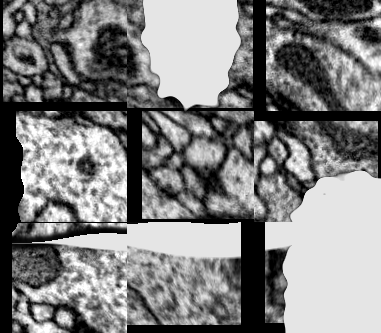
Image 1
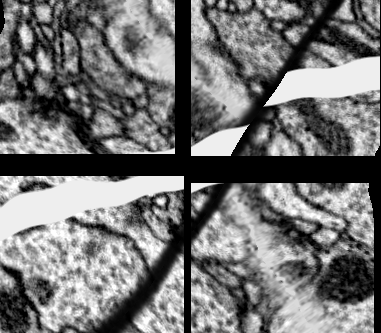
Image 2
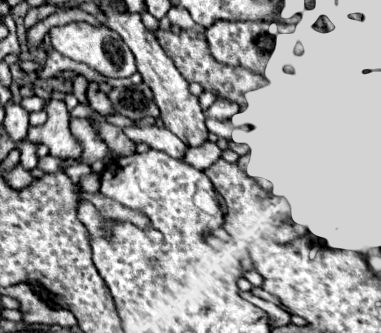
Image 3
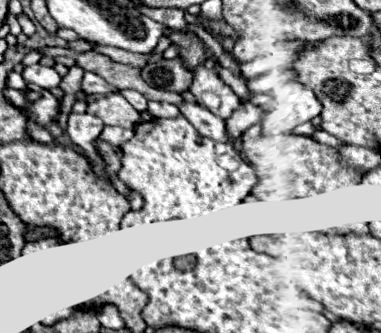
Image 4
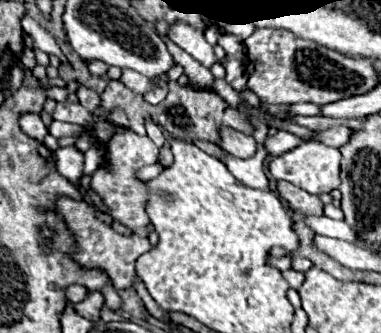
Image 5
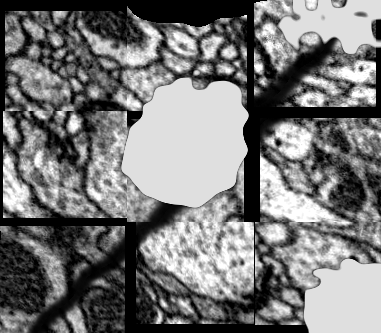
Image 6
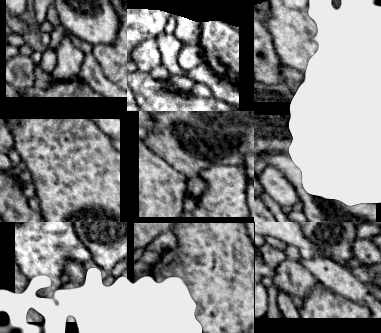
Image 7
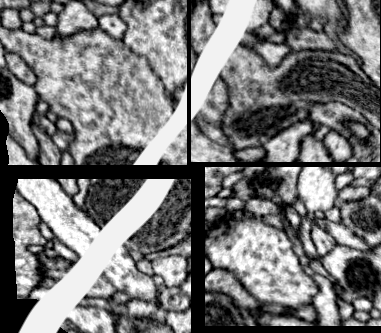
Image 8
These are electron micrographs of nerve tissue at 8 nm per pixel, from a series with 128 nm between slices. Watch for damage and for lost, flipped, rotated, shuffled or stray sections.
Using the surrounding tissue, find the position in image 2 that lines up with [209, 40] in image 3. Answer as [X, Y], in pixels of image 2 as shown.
[274, 38]

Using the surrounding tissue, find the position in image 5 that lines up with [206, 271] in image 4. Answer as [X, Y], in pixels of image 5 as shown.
[214, 281]

